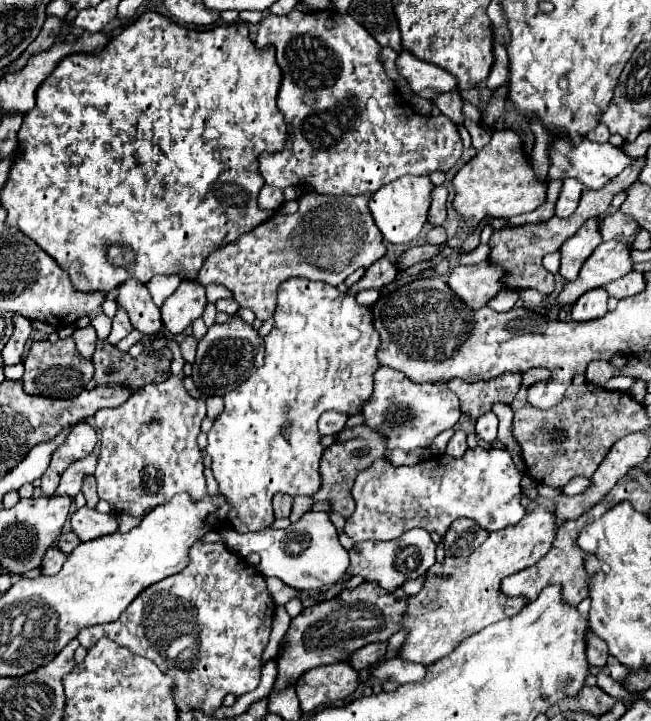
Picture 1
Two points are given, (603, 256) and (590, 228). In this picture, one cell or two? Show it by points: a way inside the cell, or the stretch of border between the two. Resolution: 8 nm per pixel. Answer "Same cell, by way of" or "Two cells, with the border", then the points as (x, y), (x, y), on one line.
Two cells, with the border (565, 281), (572, 282), (578, 278), (583, 264), (602, 241)

